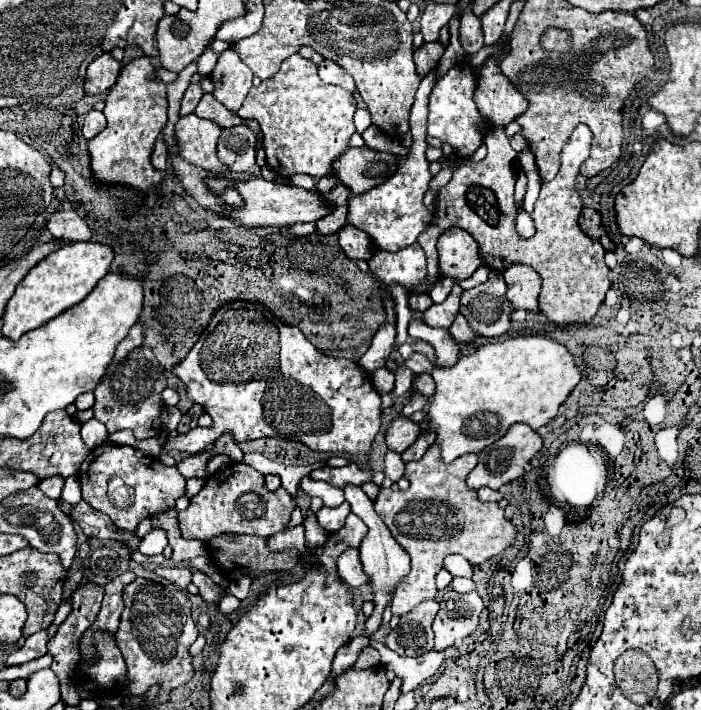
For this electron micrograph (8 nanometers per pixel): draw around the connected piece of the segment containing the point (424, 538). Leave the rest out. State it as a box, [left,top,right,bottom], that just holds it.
[375,447,517,615]

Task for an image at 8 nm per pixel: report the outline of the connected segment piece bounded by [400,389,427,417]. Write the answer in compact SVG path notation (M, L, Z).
M411 389L410 392L411 392L411 401L408 404L406 404L400 412L401 415L406 417L409 417L416 411L422 410L427 403L427 398L425 398L419 392L413 389Z

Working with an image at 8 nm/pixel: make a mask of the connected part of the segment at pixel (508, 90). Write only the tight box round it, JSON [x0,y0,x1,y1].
[475,59,529,127]

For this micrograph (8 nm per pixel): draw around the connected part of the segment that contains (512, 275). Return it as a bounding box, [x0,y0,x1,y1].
[503,263,541,311]

